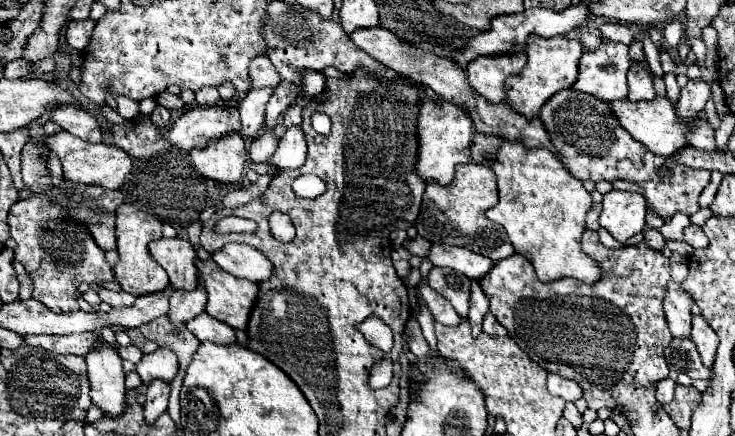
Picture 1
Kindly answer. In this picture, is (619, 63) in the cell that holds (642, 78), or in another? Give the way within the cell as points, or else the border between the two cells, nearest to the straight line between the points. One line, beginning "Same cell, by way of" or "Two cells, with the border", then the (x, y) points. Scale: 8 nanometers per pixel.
Two cells, with the border (626, 99), (626, 97), (629, 95), (627, 76), (632, 62)

